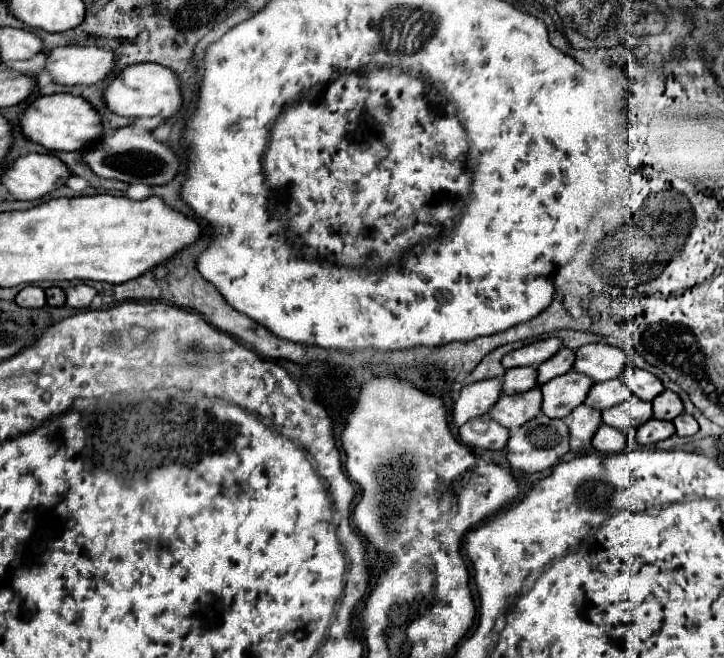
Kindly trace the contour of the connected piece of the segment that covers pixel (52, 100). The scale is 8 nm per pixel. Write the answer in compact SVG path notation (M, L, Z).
M71 93L35 99L31 107L19 119L21 119L21 129L25 137L29 137L35 143L41 143L49 151L63 151L65 147L87 149L91 143L95 143L95 139L103 137L103 117L97 113L97 109L89 101Z

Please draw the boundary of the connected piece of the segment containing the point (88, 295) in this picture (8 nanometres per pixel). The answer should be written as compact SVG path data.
M85 283L67 287L65 293L67 293L67 305L69 307L75 307L75 309L87 309L91 305L93 297L97 295L97 291L93 287L85 285Z

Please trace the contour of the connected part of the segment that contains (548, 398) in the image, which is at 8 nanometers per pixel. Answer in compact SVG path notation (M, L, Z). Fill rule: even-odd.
M569 371L561 377L551 379L541 385L543 393L543 413L551 419L567 417L577 405L581 405L593 387L593 381L577 371Z

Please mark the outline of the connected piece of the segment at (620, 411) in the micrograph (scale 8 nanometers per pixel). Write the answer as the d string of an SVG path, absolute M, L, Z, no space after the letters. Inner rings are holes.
M631 395L629 399L625 399L623 403L605 409L603 411L603 423L615 429L627 429L627 427L641 427L643 423L647 423L653 417L653 407L647 401L637 399L635 395Z

